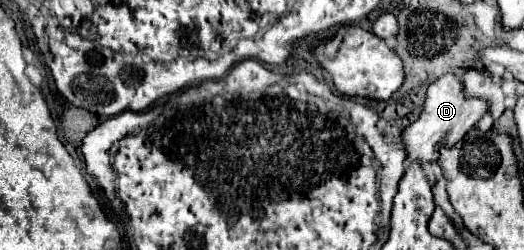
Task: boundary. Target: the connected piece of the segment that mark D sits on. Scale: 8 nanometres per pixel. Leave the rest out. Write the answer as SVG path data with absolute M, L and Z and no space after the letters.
M444 75L436 79L426 93L426 103L416 121L412 121L402 133L402 147L406 151L406 163L426 163L438 161L440 149L454 147L472 127L474 123L486 113L488 105L478 99L464 99L462 97L462 79L456 75Z

